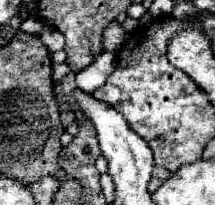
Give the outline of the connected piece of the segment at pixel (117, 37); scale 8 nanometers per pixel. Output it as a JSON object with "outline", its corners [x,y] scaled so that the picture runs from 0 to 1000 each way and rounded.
{"outline":[[[526,102],[507,141],[488,141],[488,249],[544,249],[581,200],[591,200],[591,161],[544,102]]]}

